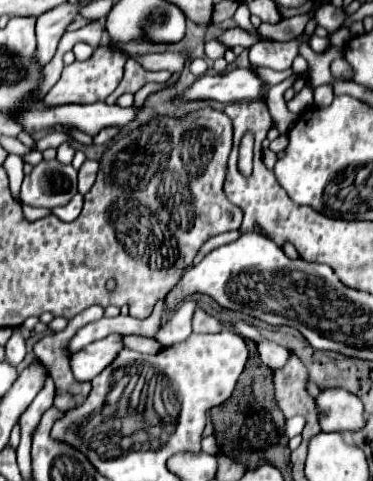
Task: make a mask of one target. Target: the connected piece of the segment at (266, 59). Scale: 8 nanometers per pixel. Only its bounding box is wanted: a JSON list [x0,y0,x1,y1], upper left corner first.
[249,17,316,71]

